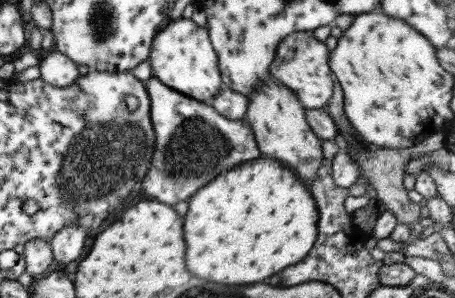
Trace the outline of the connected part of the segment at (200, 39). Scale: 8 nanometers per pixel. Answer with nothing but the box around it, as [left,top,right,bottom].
[148,17,223,102]

